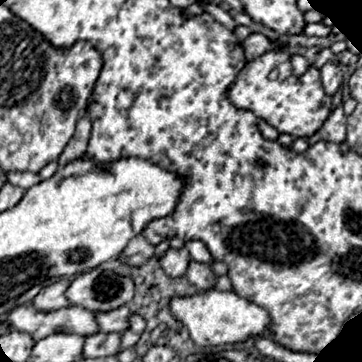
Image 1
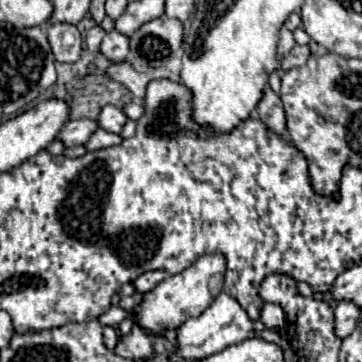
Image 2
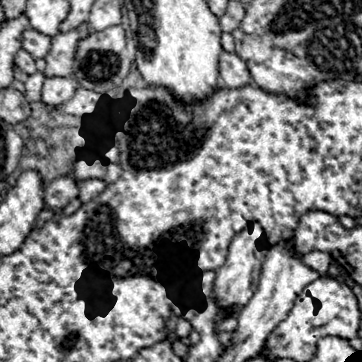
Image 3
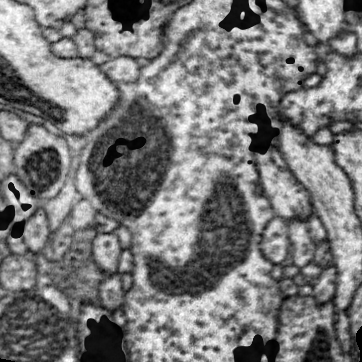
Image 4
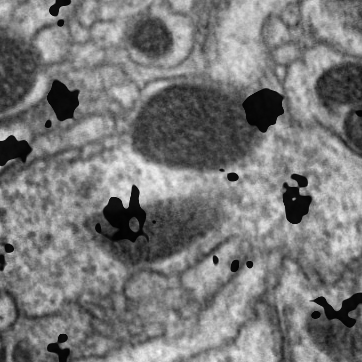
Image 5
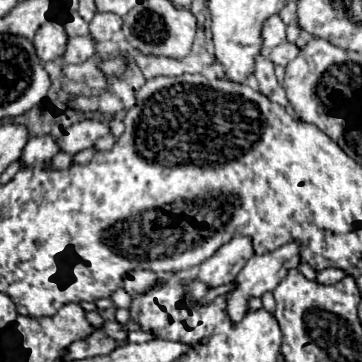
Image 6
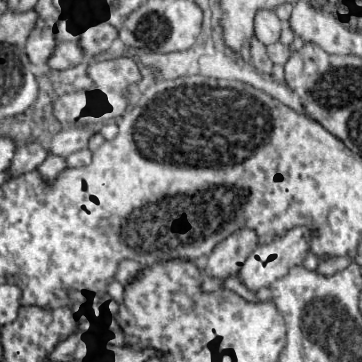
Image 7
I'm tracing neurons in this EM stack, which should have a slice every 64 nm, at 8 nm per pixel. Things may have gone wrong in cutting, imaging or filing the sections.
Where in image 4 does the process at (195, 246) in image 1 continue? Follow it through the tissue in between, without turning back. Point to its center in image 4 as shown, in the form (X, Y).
(125, 264)

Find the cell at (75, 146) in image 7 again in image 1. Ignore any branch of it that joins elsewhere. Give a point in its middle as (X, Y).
(175, 262)

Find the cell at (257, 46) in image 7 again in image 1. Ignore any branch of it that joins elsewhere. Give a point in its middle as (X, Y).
(76, 147)

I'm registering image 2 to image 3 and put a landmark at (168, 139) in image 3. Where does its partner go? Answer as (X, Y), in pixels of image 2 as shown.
(182, 126)

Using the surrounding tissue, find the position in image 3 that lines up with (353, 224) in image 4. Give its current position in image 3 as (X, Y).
(260, 333)

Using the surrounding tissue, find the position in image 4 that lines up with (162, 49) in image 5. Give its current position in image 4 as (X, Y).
(52, 161)

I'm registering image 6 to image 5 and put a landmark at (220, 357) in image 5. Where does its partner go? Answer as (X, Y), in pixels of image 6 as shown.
(220, 354)

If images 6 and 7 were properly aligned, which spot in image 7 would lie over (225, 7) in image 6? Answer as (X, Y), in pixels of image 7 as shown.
(227, 1)

